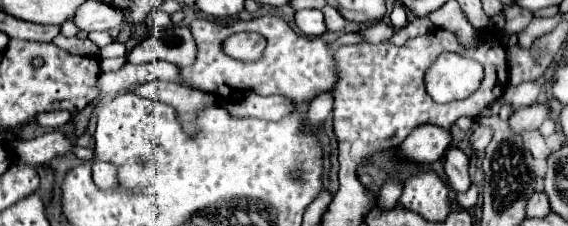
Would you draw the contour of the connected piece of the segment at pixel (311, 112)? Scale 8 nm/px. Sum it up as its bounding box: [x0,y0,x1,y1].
[308,93,330,127]

